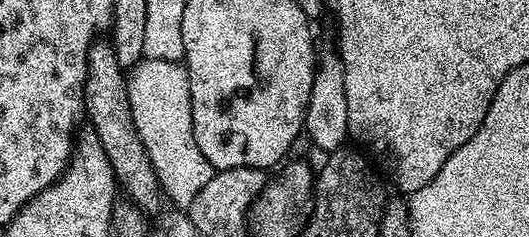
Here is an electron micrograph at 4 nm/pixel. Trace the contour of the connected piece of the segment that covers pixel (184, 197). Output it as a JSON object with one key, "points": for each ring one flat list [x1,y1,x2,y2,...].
{"points":[[143,58,129,71,126,91,136,132,148,152,158,185,168,195,169,201,170,198,174,201,171,203,175,207,190,207,200,188,204,188,204,184,208,184,216,173,214,166,204,160,200,148,196,148,196,136,192,128,190,74,182,62]]}

